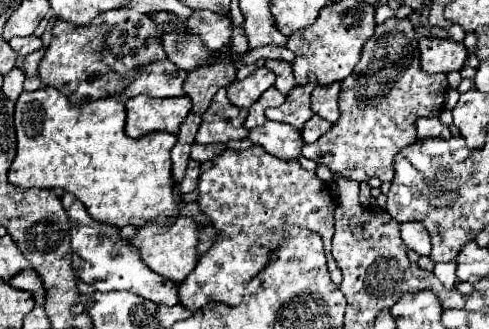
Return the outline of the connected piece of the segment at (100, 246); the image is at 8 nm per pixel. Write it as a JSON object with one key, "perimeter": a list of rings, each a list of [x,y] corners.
{"perimeter":[[[76,199],[68,209],[70,217],[70,247],[72,247],[72,267],[78,279],[92,285],[96,291],[130,291],[136,293],[156,305],[176,305],[178,303],[178,285],[144,265],[138,249],[132,249],[128,241],[124,241],[118,229],[110,229],[110,225],[98,225],[88,213],[86,207]]]}

